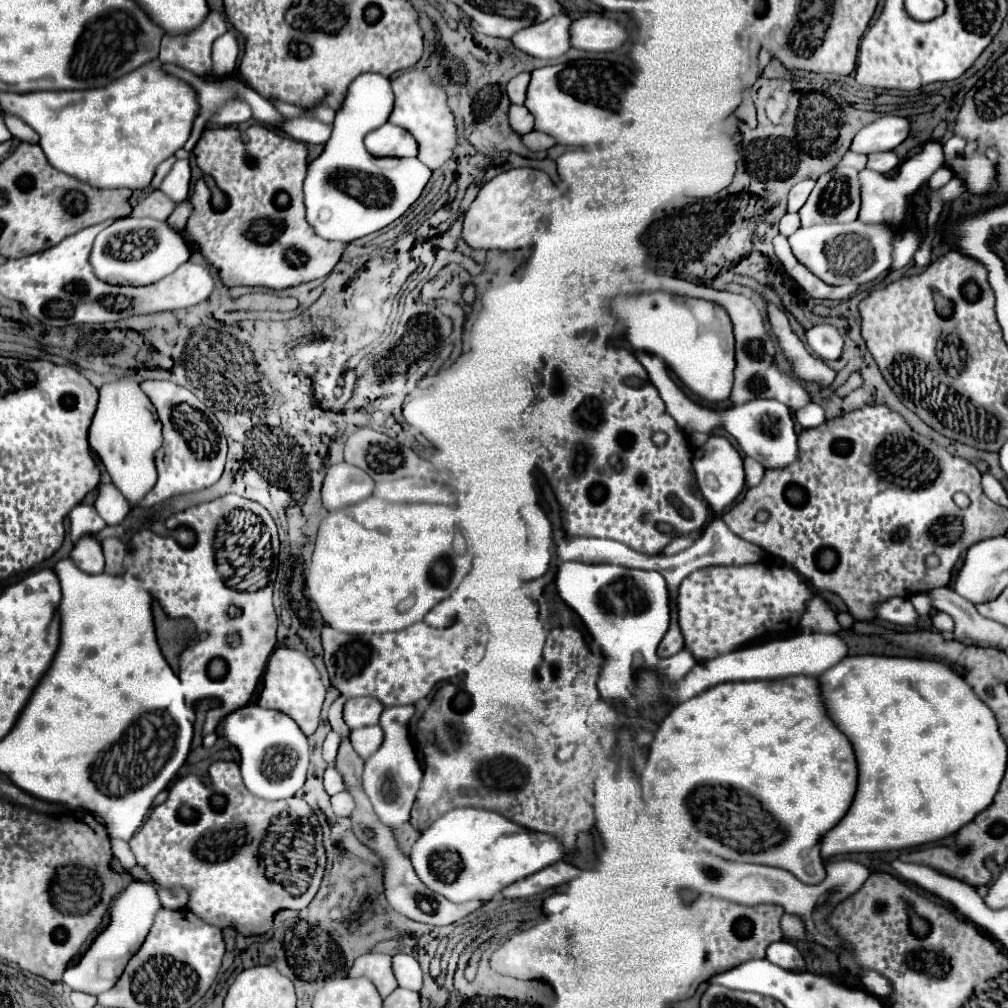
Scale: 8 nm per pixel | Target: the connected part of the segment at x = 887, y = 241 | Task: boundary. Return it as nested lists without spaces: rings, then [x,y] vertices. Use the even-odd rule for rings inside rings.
[[[852,221],[844,225],[826,223],[802,227],[794,235],[790,235],[788,241],[796,259],[828,285],[846,285],[846,283],[862,285],[890,271],[892,235],[894,229],[888,225],[866,225],[860,221]]]

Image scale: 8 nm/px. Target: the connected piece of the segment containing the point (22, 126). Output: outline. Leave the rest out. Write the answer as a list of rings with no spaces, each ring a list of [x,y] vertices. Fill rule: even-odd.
[[[2,113],[2,117],[4,117],[6,127],[12,133],[12,137],[16,137],[20,141],[28,141],[28,143],[38,143],[38,133],[30,125],[26,125],[20,117],[14,117],[8,113]]]

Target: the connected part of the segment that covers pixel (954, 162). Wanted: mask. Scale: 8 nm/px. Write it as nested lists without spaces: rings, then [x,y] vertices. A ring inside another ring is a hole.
[[[974,153],[970,157],[954,157],[946,161],[954,175],[964,175],[966,189],[974,195],[990,193],[996,185],[996,163],[992,163],[984,153]]]

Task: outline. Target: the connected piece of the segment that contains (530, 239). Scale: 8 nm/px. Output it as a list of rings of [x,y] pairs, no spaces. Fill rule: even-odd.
[[[530,167],[504,171],[480,189],[476,201],[466,213],[462,237],[474,249],[514,251],[514,249],[532,247],[540,219],[546,215],[548,205],[554,197],[560,197],[560,191],[544,171]]]

